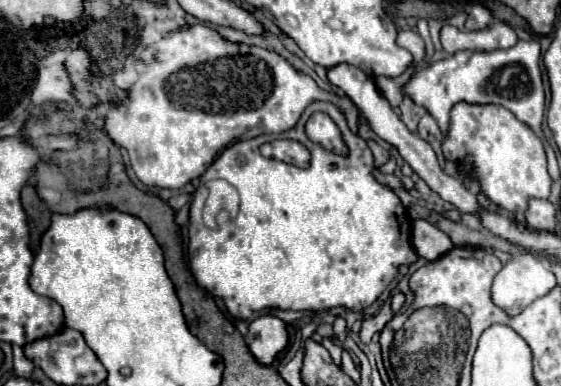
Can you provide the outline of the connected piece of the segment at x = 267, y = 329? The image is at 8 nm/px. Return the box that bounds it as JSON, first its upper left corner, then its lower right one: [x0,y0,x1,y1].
[245,315,287,363]

